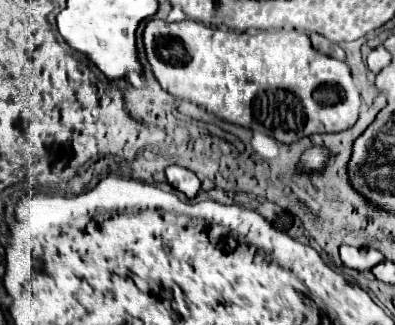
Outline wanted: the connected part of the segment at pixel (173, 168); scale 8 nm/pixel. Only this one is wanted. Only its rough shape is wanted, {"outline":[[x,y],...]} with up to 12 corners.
{"outline":[[170,165],[168,183],[188,199],[196,197],[200,179],[192,171]]}

